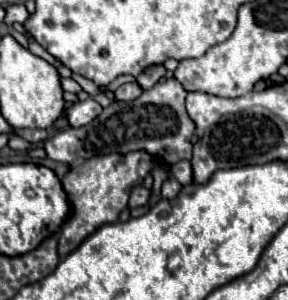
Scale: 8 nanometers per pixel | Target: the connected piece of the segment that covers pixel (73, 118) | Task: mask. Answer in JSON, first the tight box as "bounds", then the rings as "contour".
{"bounds":[67,98,101,128],"contour":[[[89,98],[85,102],[77,102],[73,106],[67,108],[67,118],[69,118],[69,124],[73,128],[81,128],[81,126],[87,126],[89,122],[93,122],[93,118],[97,118],[101,114],[101,106]]]}

